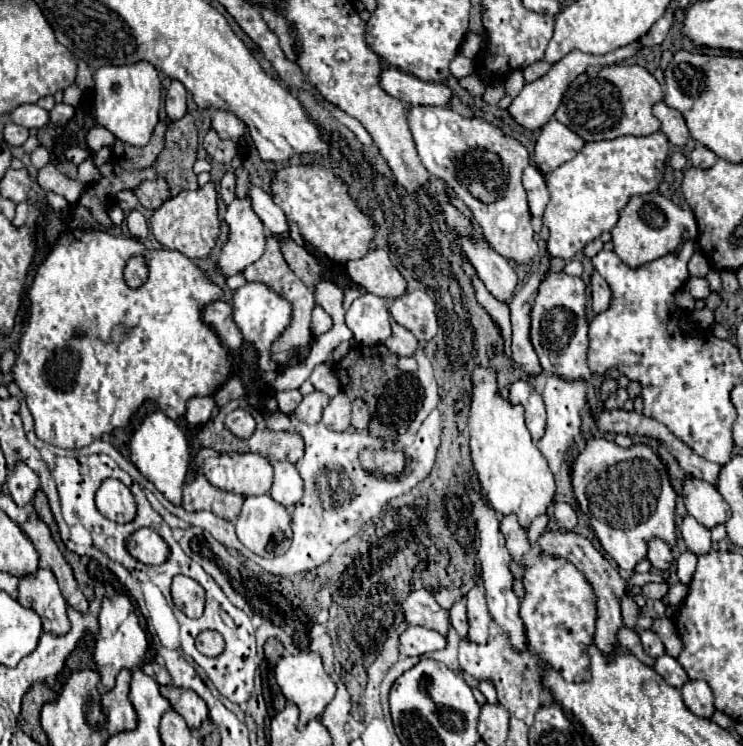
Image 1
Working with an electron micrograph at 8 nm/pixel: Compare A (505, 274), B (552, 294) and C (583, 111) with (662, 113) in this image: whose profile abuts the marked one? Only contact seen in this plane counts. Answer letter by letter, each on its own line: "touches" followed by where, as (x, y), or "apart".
A: apart
B: apart
C: touches (654, 114)

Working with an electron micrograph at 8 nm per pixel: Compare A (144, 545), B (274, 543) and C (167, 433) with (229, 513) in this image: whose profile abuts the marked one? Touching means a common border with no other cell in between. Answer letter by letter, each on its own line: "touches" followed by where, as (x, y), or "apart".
A: apart
B: touches (241, 507)
C: touches (181, 493)

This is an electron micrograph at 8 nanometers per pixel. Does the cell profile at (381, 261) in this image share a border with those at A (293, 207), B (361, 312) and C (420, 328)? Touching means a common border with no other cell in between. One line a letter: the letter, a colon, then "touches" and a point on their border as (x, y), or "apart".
A: touches (359, 257)
B: touches (377, 295)
C: touches (399, 297)

